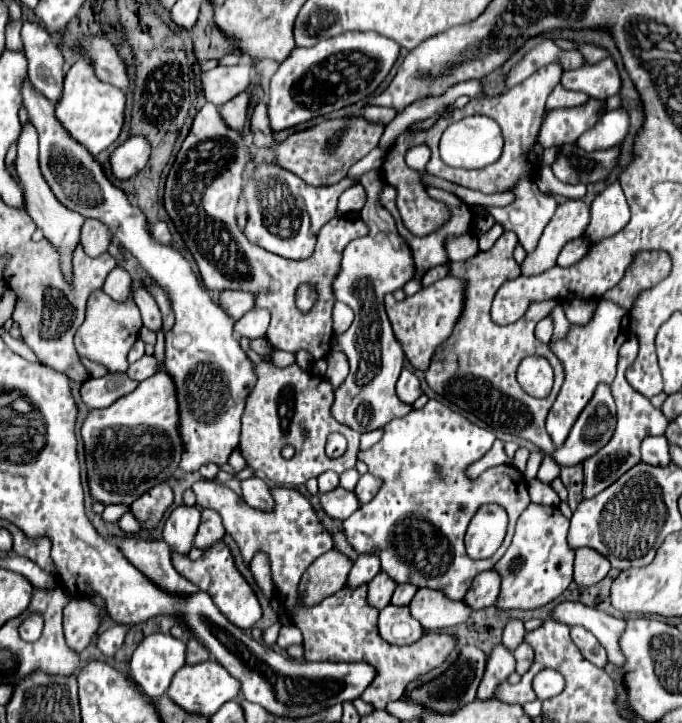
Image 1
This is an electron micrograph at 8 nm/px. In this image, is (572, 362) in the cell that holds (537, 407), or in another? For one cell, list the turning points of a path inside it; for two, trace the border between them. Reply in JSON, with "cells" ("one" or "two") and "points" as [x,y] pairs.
{"cells":"two","points":[[550,343],[551,350],[560,360],[560,365],[562,365],[564,370],[563,385],[546,419],[547,432],[556,447]]}

